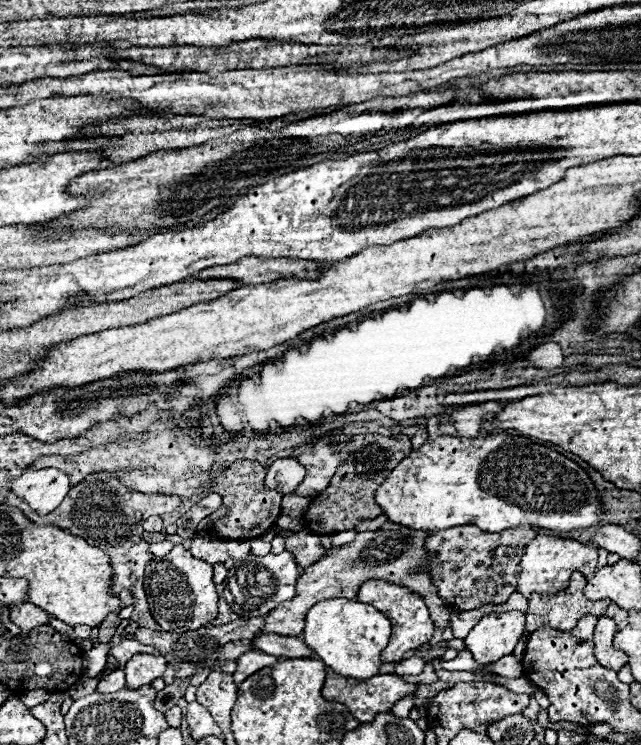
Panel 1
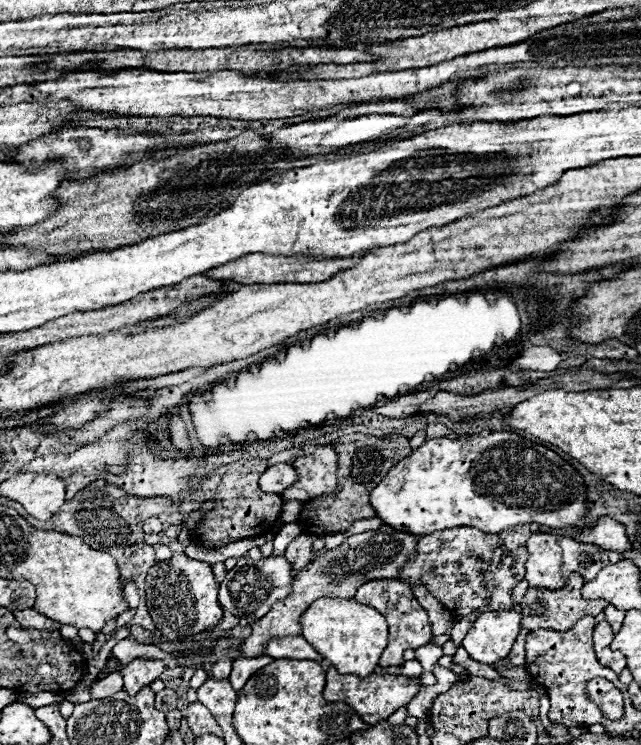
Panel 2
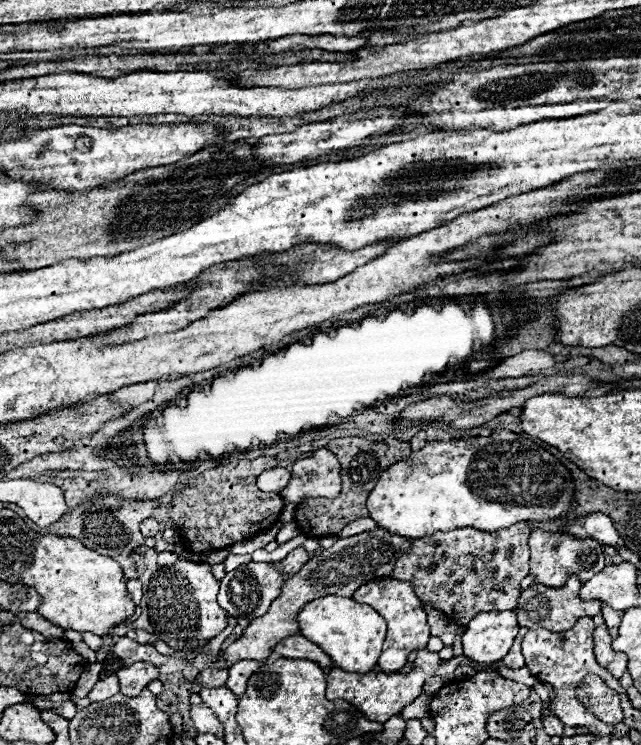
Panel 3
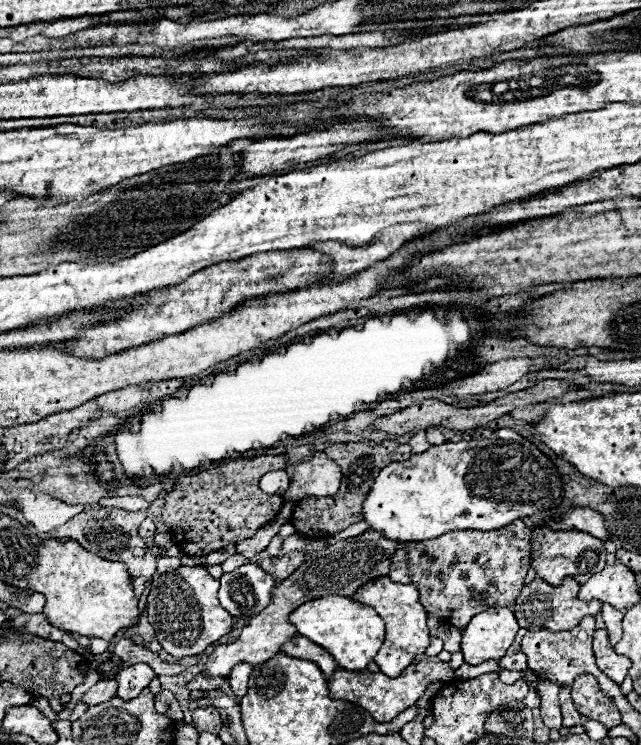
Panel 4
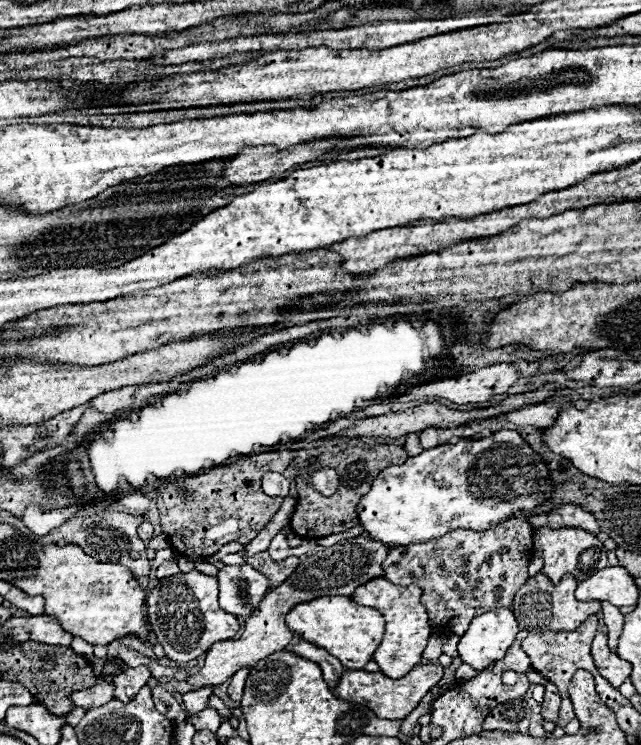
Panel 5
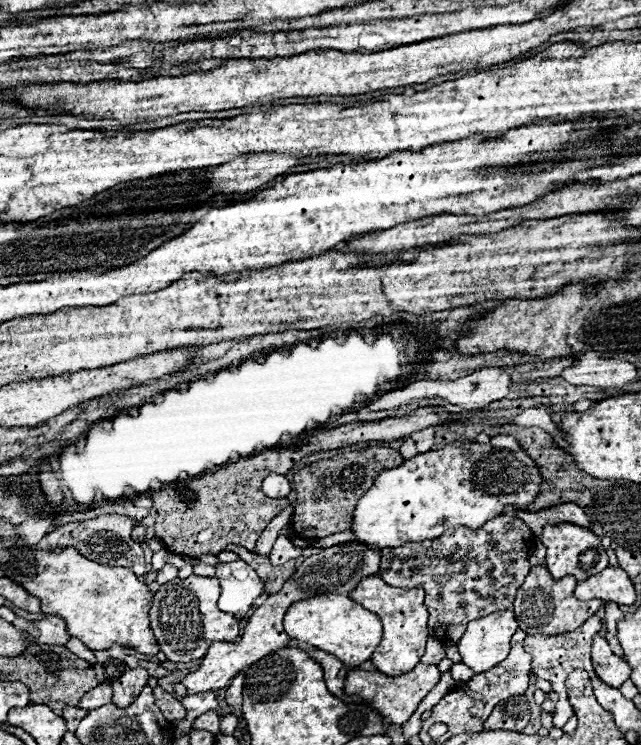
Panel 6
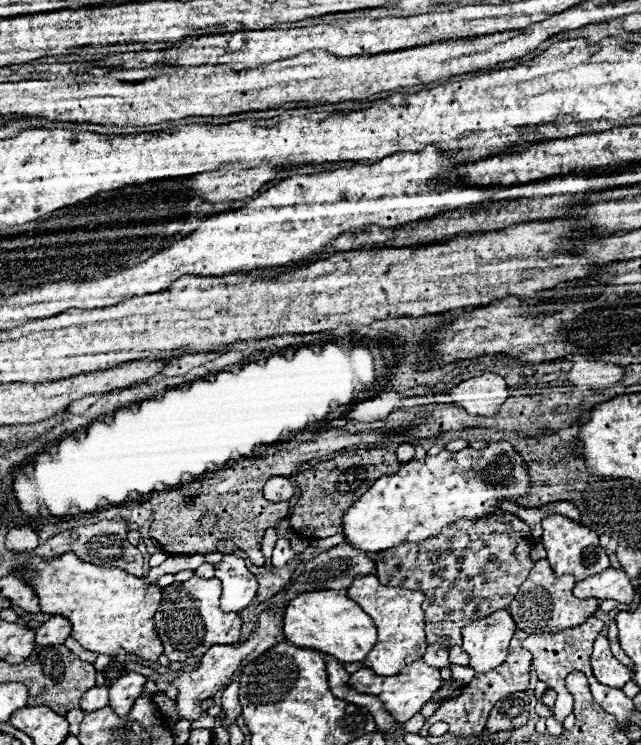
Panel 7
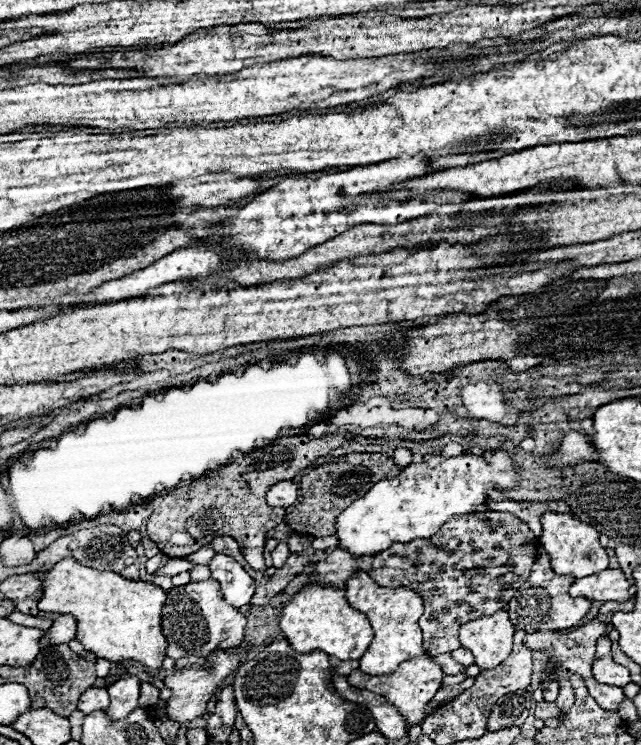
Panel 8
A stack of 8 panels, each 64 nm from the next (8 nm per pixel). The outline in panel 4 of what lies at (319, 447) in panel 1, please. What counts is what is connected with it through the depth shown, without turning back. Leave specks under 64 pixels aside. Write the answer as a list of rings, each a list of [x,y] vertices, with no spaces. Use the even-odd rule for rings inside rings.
[[[316,452],[310,460],[302,462],[294,470],[292,484],[284,494],[286,500],[298,502],[306,494],[310,496],[334,496],[340,486],[340,468],[326,458],[324,452]]]

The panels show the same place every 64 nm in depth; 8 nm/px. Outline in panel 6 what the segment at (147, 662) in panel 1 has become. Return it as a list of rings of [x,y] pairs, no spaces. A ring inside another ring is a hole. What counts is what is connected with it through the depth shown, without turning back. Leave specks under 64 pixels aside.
[[[134,668],[134,670],[126,670],[114,684],[114,696],[112,696],[112,704],[116,704],[118,708],[126,708],[128,704],[132,704],[136,700],[136,696],[140,694],[140,688],[146,686],[148,682],[148,672],[144,668]]]

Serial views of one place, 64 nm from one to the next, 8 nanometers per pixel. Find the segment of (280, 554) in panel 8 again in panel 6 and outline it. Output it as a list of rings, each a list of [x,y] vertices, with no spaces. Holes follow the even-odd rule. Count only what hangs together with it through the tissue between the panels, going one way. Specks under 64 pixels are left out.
[[[278,536],[278,540],[274,542],[274,548],[270,552],[270,562],[272,566],[282,566],[292,558],[300,558],[302,550],[294,548],[294,544],[290,542],[288,536]]]

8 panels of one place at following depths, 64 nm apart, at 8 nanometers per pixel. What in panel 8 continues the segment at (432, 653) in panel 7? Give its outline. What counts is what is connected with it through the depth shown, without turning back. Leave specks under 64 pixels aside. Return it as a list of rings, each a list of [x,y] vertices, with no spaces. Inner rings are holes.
[[[444,654],[444,658],[440,658],[440,656],[436,656],[436,658],[432,658],[434,662],[440,662],[442,664],[442,668],[444,668],[444,674],[450,674],[450,676],[454,676],[454,674],[460,674],[466,666],[462,666],[460,662],[456,662],[450,654]]]

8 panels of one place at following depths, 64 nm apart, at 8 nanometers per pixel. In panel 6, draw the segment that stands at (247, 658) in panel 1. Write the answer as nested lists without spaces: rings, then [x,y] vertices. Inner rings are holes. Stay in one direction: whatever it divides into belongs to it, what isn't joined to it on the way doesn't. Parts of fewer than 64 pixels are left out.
[[[238,674],[238,676],[234,676],[234,680],[230,682],[230,686],[226,690],[226,704],[230,706],[232,712],[242,710],[242,682],[244,682],[244,674]]]

